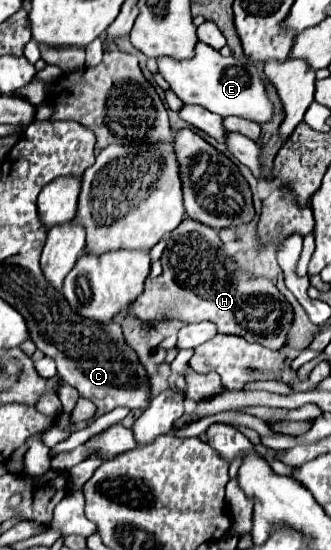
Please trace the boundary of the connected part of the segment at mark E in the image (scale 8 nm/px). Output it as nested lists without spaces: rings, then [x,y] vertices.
[[[197,42],[195,56],[191,60],[157,58],[161,76],[167,80],[171,90],[185,104],[199,104],[219,116],[243,116],[253,122],[267,122],[273,116],[273,104],[265,96],[261,74],[251,62],[235,60],[233,56],[223,58],[215,48]]]

